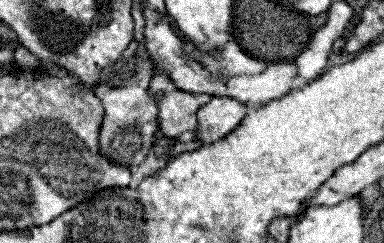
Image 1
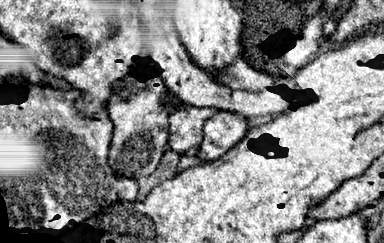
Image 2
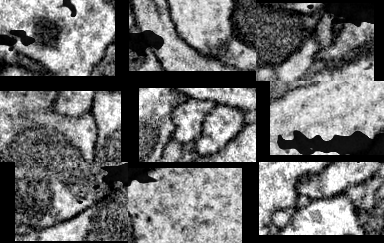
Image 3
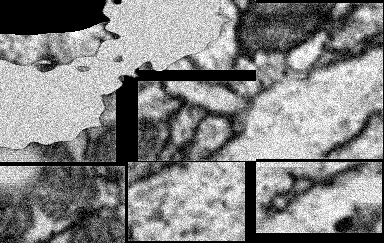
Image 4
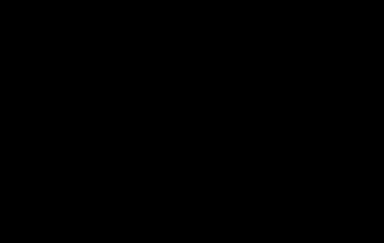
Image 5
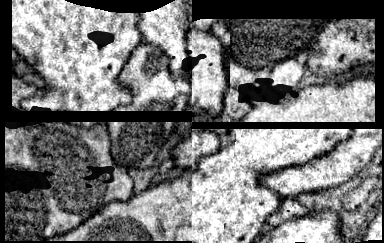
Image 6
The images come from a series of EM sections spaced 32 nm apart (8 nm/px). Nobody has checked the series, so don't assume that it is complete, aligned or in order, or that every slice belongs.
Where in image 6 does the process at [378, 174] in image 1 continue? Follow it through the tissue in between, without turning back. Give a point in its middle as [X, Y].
[326, 173]

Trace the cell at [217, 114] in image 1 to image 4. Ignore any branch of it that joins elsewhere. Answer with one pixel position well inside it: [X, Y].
[214, 131]

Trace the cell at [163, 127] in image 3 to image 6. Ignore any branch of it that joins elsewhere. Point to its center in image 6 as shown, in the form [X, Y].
[159, 101]

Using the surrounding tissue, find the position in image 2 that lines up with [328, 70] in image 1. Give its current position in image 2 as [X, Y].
[320, 57]

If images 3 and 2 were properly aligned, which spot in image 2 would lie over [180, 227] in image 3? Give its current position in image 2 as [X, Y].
[202, 235]

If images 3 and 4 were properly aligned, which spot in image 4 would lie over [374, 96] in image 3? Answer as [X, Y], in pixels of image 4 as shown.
[365, 86]

